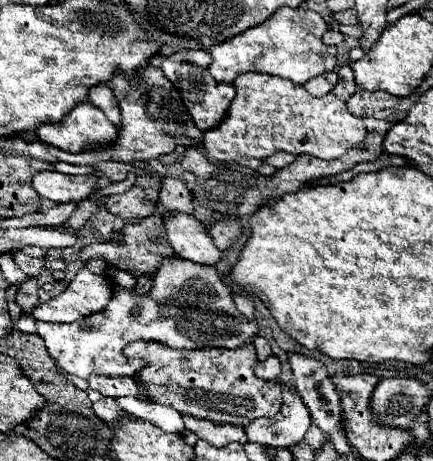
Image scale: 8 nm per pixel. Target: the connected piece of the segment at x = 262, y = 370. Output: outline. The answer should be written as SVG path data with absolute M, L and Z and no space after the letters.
M272 355L266 361L260 361L254 371L256 371L256 377L268 379L268 381L278 381L280 379L280 361L276 355Z

